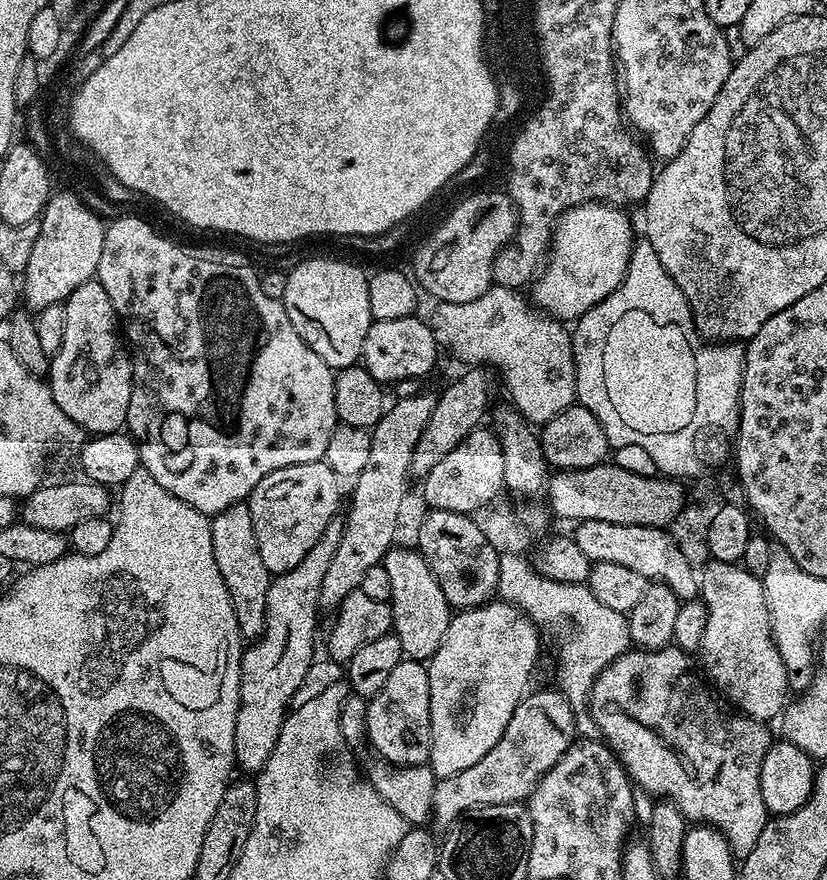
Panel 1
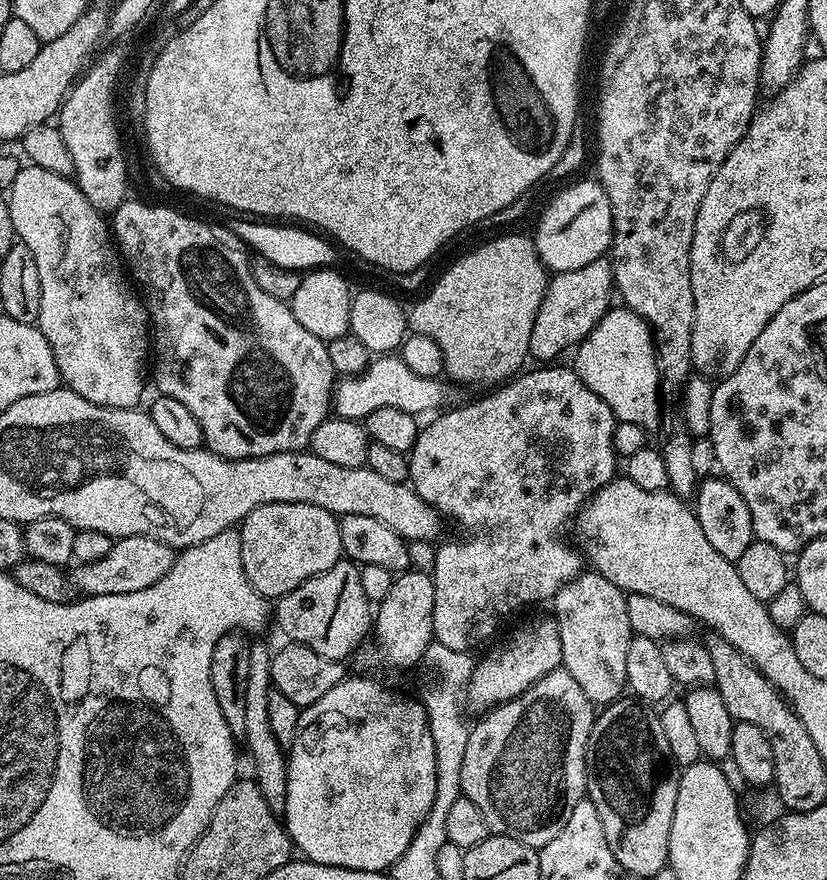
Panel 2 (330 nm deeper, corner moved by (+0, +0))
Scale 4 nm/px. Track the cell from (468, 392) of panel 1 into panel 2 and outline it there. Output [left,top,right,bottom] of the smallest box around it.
[530,258,614,362]

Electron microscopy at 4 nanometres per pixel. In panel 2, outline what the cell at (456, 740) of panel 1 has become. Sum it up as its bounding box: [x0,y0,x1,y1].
[466,615,562,710]

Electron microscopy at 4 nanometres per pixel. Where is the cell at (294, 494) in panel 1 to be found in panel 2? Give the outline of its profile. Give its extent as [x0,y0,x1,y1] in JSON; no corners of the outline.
[238,502,342,598]

